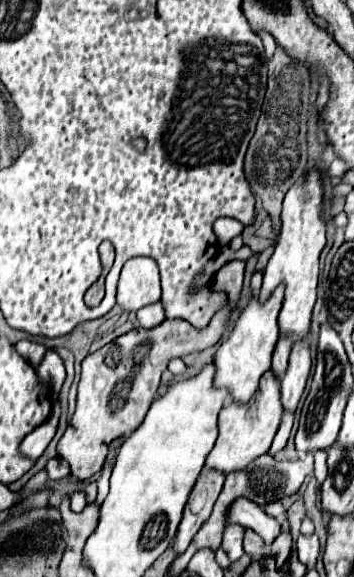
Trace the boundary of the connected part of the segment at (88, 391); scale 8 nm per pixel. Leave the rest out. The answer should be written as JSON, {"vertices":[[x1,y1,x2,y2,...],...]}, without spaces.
{"vertices":[[233,260,213,276,211,282,213,288,223,290,227,294,229,306,217,310,217,314,211,318,205,330,195,330,185,320,165,320,163,324,151,330,135,328,117,338,115,342,103,346,101,350,89,354,83,360,79,392,77,392,77,408,69,420,65,434,57,444,59,456,71,464,71,474,77,480,83,482,89,480,93,474,97,474,105,464,109,444,115,438,133,432,143,422,159,388,161,372,167,368,169,358,181,358,185,354,205,350,221,338,227,318,239,300,239,292,243,286,243,272,245,262]]}

